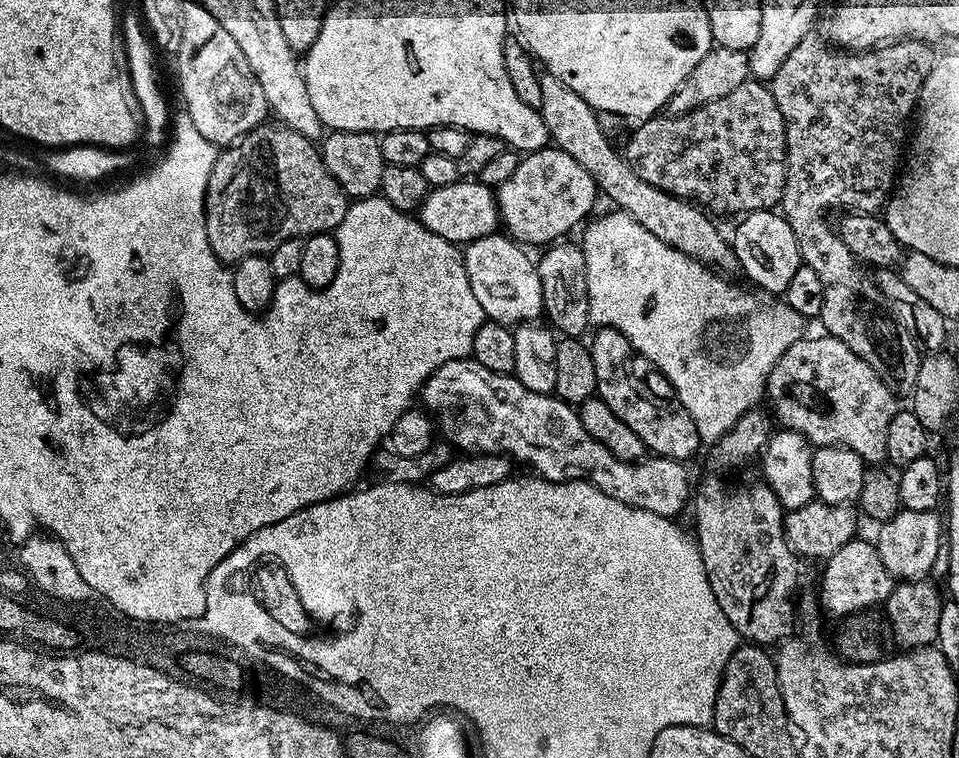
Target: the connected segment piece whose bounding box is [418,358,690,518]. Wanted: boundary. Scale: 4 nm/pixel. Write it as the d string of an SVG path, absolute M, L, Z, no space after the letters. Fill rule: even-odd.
M471 358L451 360L438 366L438 370L430 374L418 396L421 401L424 399L423 407L434 414L434 424L439 435L441 432L444 435L441 437L461 453L500 454L516 462L521 460L522 463L529 464L532 467L529 469L541 480L548 480L551 484L584 480L602 490L602 494L610 494L610 498L626 506L650 510L650 514L659 516L679 517L684 503L687 500L689 503L688 472L681 461L665 456L641 458L635 462L617 460L614 454L610 454L610 450L606 450L606 446L602 446L602 442L586 434L586 426L582 426L579 411L573 405L567 404L555 394L538 394L534 390L526 390L526 386L522 386L522 382L518 382L515 375L503 376L494 370L486 370L482 362Z

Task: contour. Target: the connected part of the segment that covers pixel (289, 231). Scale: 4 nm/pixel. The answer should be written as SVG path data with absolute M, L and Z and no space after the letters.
M265 122L250 130L235 144L229 144L217 155L204 199L206 234L214 254L222 262L239 262L247 256L270 254L282 242L298 240L339 229L346 220L350 198L326 170L319 147L302 134L279 122Z

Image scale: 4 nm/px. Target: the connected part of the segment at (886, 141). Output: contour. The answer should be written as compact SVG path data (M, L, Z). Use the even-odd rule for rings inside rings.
M816 34L802 38L770 81L774 102L778 102L778 110L782 110L786 138L786 182L778 208L788 221L790 230L794 230L802 263L815 270L822 282L822 310L818 320L824 323L823 331L838 338L838 342L846 342L846 346L850 346L850 350L854 350L854 354L858 354L858 358L862 358L862 362L866 362L874 374L886 382L893 394L903 398L916 390L921 349L916 337L900 324L884 301L876 288L875 279L864 273L867 271L858 263L856 256L850 254L840 241L837 229L828 225L824 208L844 208L840 210L865 214L883 209L897 183L910 121L917 111L920 91L926 82L926 74L930 74L934 66L937 53L933 45L925 44L923 40L898 40L870 48L867 52L841 50L821 40Z

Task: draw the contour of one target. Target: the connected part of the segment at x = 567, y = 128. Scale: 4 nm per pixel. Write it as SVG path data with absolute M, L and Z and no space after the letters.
M547 74L541 75L540 86L542 88L540 116L546 122L549 141L566 154L570 154L570 158L574 158L574 162L578 162L578 166L582 166L582 170L590 174L597 189L603 195L605 192L616 203L613 205L619 211L630 214L630 218L634 218L638 226L644 226L650 234L654 234L654 238L666 242L691 260L707 264L716 270L725 270L724 268L736 264L736 254L731 243L716 229L716 224L712 221L715 219L703 207L693 204L690 200L671 196L669 192L658 190L650 186L650 182L642 182L642 178L634 174L634 170L618 151L617 145L615 148L608 141L596 109L591 108L582 98L578 98L578 94L574 94L574 90L566 86L566 82L558 82L558 78Z

